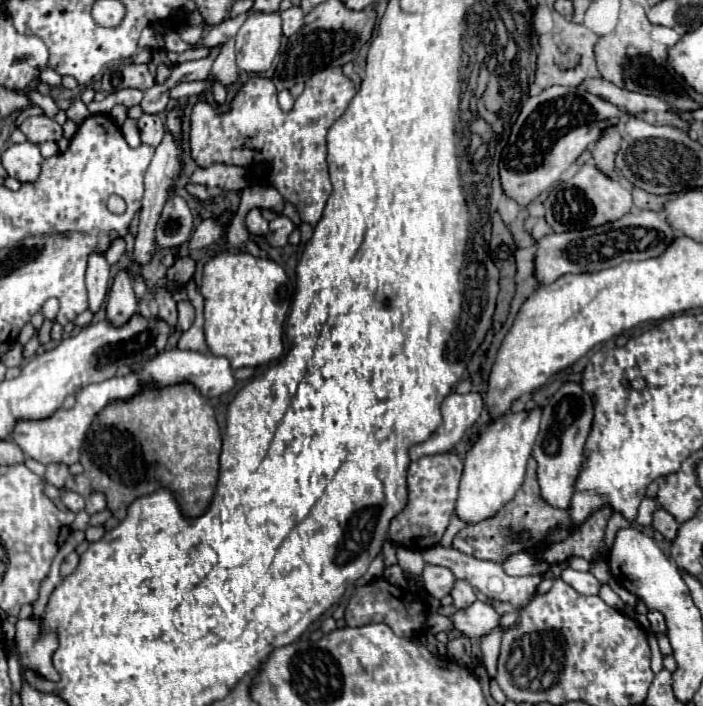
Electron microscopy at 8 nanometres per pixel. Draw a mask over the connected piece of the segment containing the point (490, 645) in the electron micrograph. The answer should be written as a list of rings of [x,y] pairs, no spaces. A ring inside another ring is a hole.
[[[502,628],[494,630],[494,634],[488,634],[482,638],[482,662],[486,666],[486,672],[490,680],[496,676],[496,662],[498,662],[498,650],[500,650],[500,638],[502,638]]]

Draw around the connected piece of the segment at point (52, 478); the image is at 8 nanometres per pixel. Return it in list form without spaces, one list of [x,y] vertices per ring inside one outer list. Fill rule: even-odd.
[[[48,464],[46,466],[46,476],[44,478],[46,478],[48,484],[52,484],[56,488],[62,488],[68,476],[70,476],[68,466],[62,466],[62,464]]]

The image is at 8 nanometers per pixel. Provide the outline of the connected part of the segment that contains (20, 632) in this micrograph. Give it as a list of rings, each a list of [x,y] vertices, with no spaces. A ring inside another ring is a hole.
[[[26,618],[16,622],[16,644],[22,656],[22,670],[30,668],[48,680],[58,680],[58,674],[52,666],[52,654],[58,648],[56,634],[42,634],[40,622]]]

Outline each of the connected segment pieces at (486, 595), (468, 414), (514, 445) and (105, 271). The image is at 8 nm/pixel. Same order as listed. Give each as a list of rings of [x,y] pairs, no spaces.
[[[440,544],[432,546],[430,550],[424,550],[422,556],[424,556],[424,560],[426,560],[428,564],[444,566],[444,568],[452,570],[452,574],[454,574],[456,578],[464,578],[464,580],[468,580],[470,586],[474,586],[478,598],[494,602],[494,606],[496,606],[496,610],[498,610],[500,614],[504,614],[506,610],[510,612],[510,610],[514,610],[514,608],[522,608],[522,606],[526,606],[526,604],[534,598],[536,588],[538,588],[538,584],[540,584],[542,578],[556,580],[556,578],[560,578],[562,570],[568,568],[568,562],[556,562],[556,564],[552,564],[544,574],[536,574],[536,576],[508,576],[508,574],[504,572],[502,564],[498,564],[498,562],[478,560],[478,558],[474,558],[474,556],[468,556],[468,554],[458,552],[456,548],[442,548]]]
[[[452,392],[442,402],[444,424],[426,442],[412,446],[410,458],[418,460],[422,456],[450,452],[462,440],[466,430],[476,424],[476,420],[482,414],[482,408],[484,408],[484,402],[478,392],[468,392],[468,394]]]
[[[540,410],[532,412],[508,412],[502,418],[494,420],[468,450],[464,458],[462,482],[458,488],[458,502],[454,514],[466,524],[478,524],[486,518],[492,518],[502,506],[506,506],[516,492],[520,490],[532,454],[534,440],[538,436]]]
[[[92,254],[88,260],[86,270],[86,288],[88,288],[88,308],[96,314],[106,298],[108,292],[108,280],[110,280],[110,266],[104,256]]]

